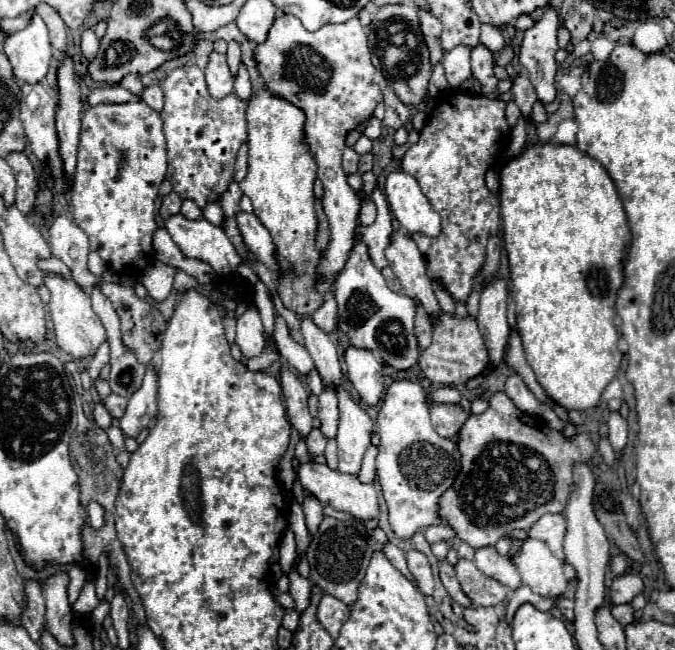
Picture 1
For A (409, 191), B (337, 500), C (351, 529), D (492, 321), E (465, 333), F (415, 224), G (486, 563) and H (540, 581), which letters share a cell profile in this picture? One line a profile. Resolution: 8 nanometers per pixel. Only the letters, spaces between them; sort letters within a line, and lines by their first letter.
A F
B
C
D
E
G
H

